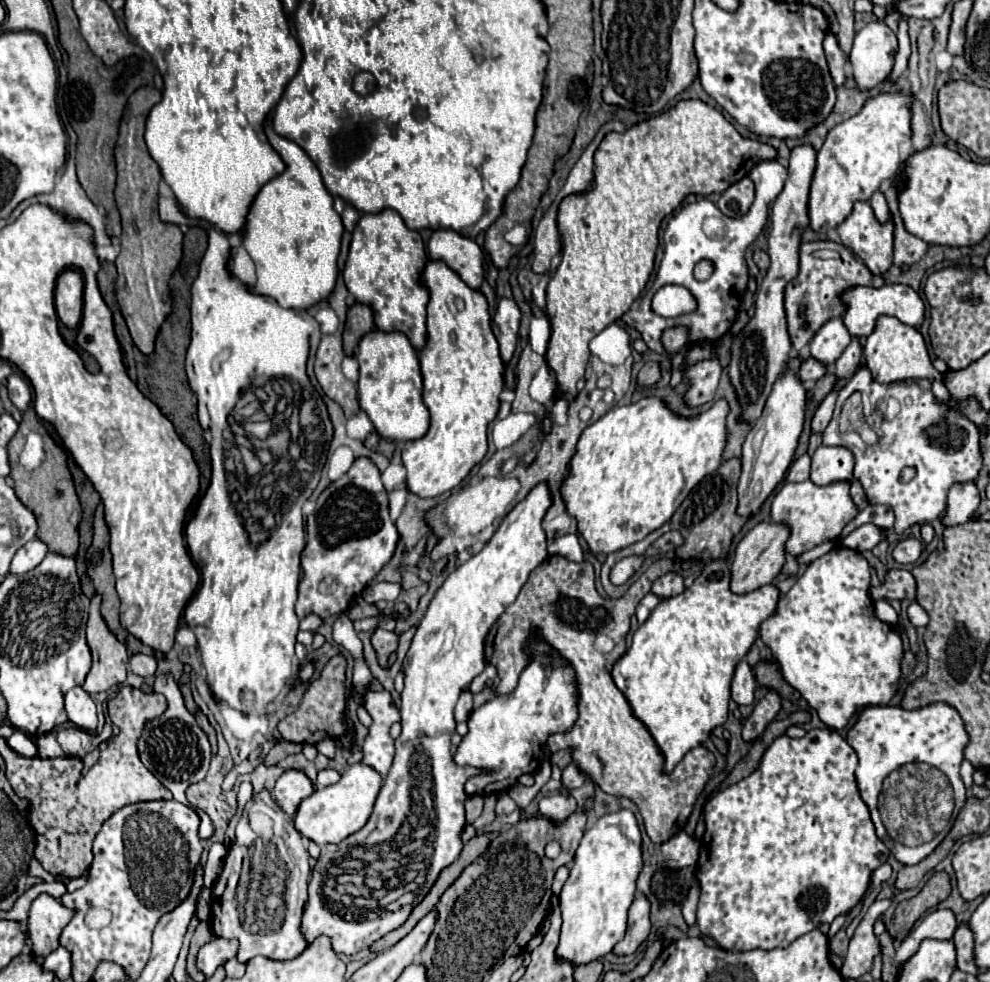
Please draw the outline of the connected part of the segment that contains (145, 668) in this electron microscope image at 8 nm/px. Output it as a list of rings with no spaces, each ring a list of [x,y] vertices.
[[[132,655],[130,657],[130,669],[140,677],[150,677],[156,673],[156,659],[150,655]]]

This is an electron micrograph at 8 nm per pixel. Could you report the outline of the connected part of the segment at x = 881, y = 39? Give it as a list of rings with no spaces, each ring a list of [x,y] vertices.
[[[872,21],[864,25],[856,37],[850,53],[854,79],[860,89],[872,89],[884,81],[898,51],[896,33],[884,21]]]

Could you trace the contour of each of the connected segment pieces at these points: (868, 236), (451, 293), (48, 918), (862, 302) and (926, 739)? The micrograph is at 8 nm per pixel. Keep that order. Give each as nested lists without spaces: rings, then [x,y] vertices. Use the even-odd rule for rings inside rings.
[[[868,201],[854,203],[854,211],[836,227],[836,231],[842,243],[852,249],[874,275],[882,275],[890,269],[894,225],[892,221],[880,223]]]
[[[428,261],[422,279],[430,289],[428,345],[420,351],[424,405],[430,411],[430,429],[422,439],[404,443],[402,465],[406,467],[406,487],[410,493],[438,497],[458,487],[470,469],[484,459],[488,451],[488,423],[498,413],[498,397],[504,389],[504,365],[498,357],[498,343],[490,327],[484,295],[470,289],[442,261]],[[456,297],[464,301],[464,311],[456,309]],[[452,333],[456,333],[456,341],[452,341]]]
[[[44,893],[32,903],[26,923],[26,947],[34,959],[44,959],[58,949],[58,937],[72,915],[74,911]]]
[[[884,285],[878,289],[874,289],[874,287],[852,287],[850,291],[846,291],[842,295],[842,299],[848,305],[848,309],[844,313],[844,323],[846,323],[848,331],[856,337],[868,337],[874,331],[876,319],[880,315],[898,317],[902,323],[912,325],[912,327],[922,325],[924,315],[926,315],[926,307],[924,307],[922,297],[908,285]]]
[[[944,701],[930,703],[930,705],[924,705],[924,707],[912,709],[912,711],[906,711],[902,707],[892,707],[892,705],[864,707],[858,713],[856,723],[848,729],[846,741],[854,747],[854,751],[858,753],[858,759],[860,759],[858,769],[856,769],[856,781],[858,781],[860,795],[870,809],[870,815],[872,815],[872,821],[876,825],[878,837],[890,847],[892,855],[902,865],[920,863],[946,837],[962,809],[964,801],[966,801],[966,787],[960,779],[960,765],[964,761],[964,747],[968,745],[968,733],[966,733],[966,727],[964,727],[964,721],[962,721],[960,713]],[[910,761],[926,761],[926,763],[942,769],[942,773],[946,773],[946,777],[950,779],[955,803],[948,829],[934,837],[934,841],[928,841],[926,845],[918,845],[918,849],[906,849],[906,845],[898,845],[896,841],[890,841],[890,835],[886,833],[878,809],[878,797],[882,791],[886,773],[892,773],[894,769],[898,769],[898,765],[904,765],[904,763],[910,763]]]

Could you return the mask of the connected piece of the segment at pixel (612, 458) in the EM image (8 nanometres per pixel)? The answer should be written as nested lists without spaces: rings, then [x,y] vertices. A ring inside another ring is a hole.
[[[644,397],[630,405],[612,407],[582,431],[570,475],[562,485],[562,497],[568,513],[578,519],[578,531],[594,553],[614,553],[630,543],[642,541],[648,533],[670,521],[694,485],[720,467],[728,439],[728,411],[728,401],[718,399],[696,417],[680,417],[660,397]]]

